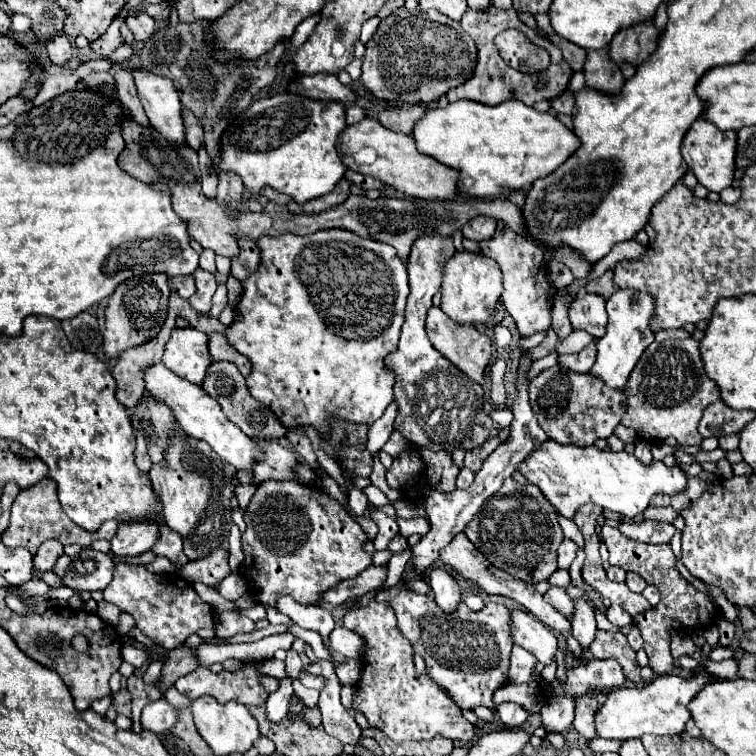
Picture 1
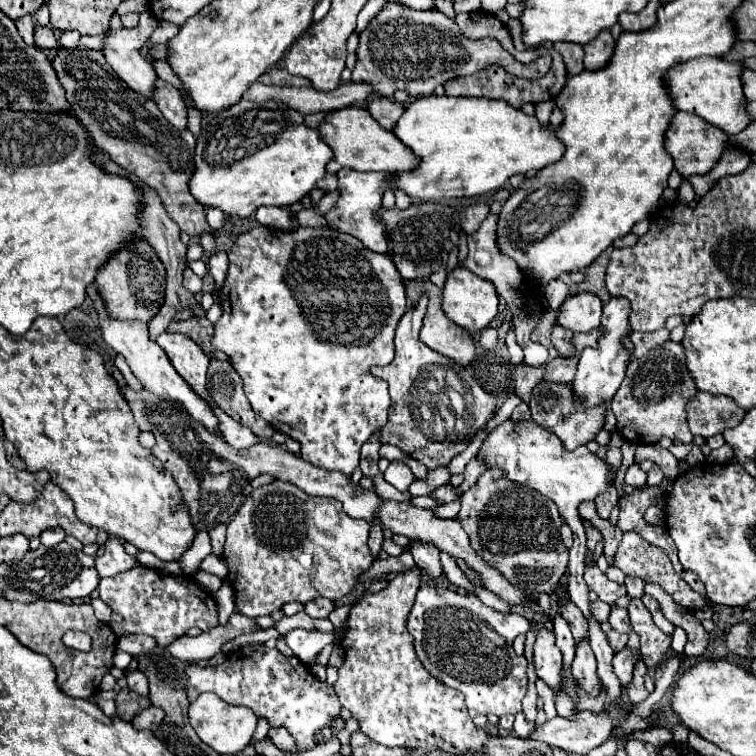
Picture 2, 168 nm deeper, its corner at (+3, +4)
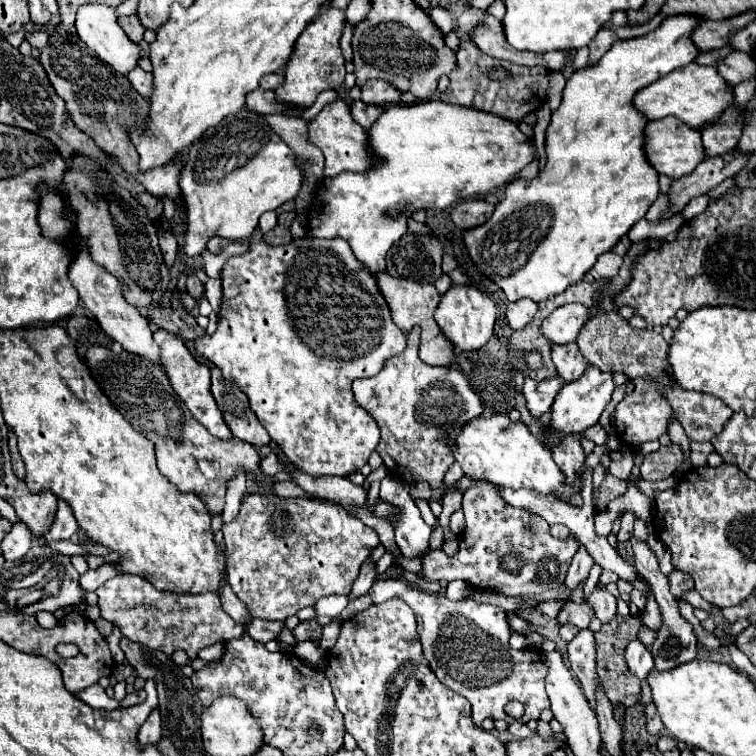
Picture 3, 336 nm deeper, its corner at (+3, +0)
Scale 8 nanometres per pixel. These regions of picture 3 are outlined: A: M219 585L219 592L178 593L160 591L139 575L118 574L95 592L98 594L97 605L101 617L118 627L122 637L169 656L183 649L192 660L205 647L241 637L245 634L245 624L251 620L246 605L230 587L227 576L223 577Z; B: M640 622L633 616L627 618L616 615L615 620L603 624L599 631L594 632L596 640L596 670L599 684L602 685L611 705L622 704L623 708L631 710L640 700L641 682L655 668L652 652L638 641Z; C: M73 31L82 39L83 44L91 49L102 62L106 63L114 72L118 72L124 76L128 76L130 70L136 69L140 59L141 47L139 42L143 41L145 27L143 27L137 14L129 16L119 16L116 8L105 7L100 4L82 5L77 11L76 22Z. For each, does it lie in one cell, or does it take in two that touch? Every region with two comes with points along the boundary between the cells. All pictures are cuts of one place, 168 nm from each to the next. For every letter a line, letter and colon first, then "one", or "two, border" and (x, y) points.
A: two, border (219, 592), (219, 601), (223, 609), (243, 626)
B: two, border (636, 638), (625, 647), (623, 656), (626, 668), (641, 681)
C: two, border (119, 16), (117, 23), (121, 29), (132, 40), (138, 42)

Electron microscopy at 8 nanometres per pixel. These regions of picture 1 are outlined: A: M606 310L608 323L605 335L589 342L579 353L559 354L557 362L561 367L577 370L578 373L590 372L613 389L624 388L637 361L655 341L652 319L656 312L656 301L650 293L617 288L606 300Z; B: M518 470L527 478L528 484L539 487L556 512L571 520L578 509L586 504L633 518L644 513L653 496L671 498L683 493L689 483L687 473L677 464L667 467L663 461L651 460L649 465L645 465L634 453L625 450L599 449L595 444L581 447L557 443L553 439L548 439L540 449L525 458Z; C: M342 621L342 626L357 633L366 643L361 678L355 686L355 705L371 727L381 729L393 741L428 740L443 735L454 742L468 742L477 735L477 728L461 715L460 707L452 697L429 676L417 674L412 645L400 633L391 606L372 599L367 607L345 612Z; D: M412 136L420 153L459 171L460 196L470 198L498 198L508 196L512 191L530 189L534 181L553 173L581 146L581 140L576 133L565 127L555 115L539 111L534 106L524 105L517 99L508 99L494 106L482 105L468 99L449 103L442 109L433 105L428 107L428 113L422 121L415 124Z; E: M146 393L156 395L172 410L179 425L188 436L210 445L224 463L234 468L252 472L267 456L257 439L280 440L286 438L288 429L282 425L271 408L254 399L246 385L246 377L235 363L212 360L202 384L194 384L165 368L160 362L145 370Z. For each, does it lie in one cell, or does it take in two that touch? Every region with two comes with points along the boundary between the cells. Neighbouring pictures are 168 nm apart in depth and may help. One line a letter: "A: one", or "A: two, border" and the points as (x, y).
A: two, border (597, 340), (596, 356), (589, 369), (590, 371)
B: one
C: one
D: one
E: two, border (202, 384), (202, 388), (218, 402), (222, 412), (255, 440)

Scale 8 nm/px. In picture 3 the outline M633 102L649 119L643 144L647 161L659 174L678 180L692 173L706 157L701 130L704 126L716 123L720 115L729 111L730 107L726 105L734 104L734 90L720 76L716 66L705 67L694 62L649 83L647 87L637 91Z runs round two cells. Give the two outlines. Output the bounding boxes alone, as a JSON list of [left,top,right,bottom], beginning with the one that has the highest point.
[[633,62,734,130],[643,116,706,180]]

